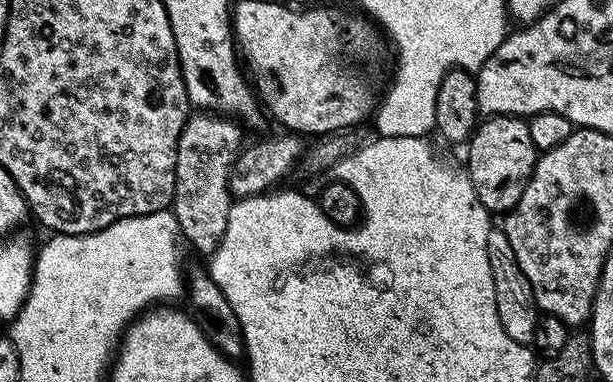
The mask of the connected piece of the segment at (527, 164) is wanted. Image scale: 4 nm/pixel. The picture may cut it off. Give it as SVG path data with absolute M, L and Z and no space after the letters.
M492 115L483 118L474 128L473 135L468 140L470 147L470 167L468 174L472 185L476 189L476 197L486 206L491 213L505 213L510 211L520 201L524 189L534 172L534 166L538 164L539 151L532 145L532 136L528 133L528 122L525 118L517 115Z

